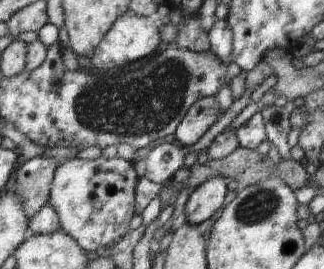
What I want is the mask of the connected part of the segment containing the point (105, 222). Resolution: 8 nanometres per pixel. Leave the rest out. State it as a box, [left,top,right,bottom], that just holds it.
[48,155,138,253]

